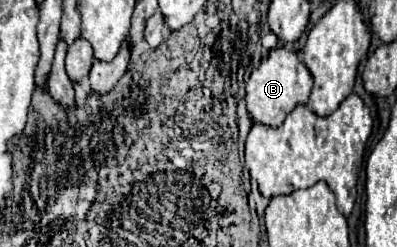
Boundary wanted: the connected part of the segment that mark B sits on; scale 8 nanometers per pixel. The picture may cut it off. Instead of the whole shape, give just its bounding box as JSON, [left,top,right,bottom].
[247,47,313,127]

